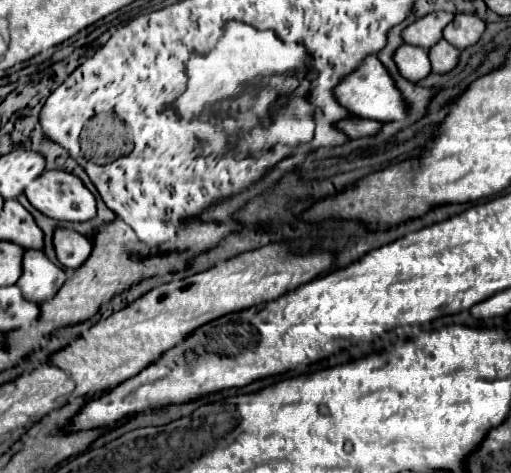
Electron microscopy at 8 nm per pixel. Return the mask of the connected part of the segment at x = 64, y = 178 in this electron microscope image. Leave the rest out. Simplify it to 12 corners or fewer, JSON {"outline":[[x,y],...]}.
{"outline":[[45,170],[25,196],[55,220],[87,222],[95,196],[75,174]]}

